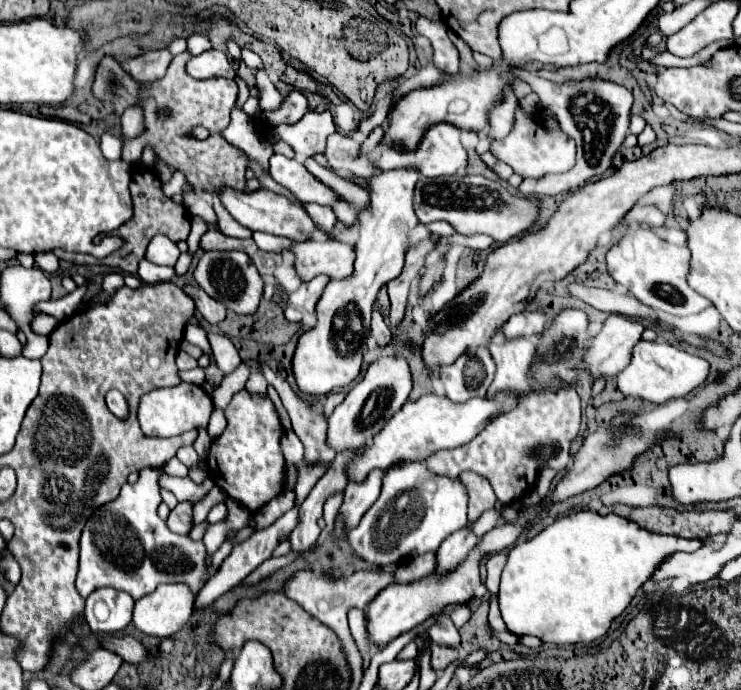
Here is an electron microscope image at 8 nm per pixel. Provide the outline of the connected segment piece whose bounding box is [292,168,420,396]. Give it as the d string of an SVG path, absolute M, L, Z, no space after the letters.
M398 168L398 170L388 170L378 174L376 178L368 180L368 192L370 192L370 204L368 208L358 212L358 228L360 228L360 238L356 242L356 262L354 262L354 274L344 278L344 280L330 280L328 286L322 292L322 298L316 304L318 312L318 324L304 332L298 340L296 354L292 360L294 376L298 382L298 388L304 394L328 394L336 388L346 388L352 384L352 380L360 374L362 366L362 342L370 334L370 314L378 296L378 290L396 278L404 266L404 246L410 230L418 224L418 218L412 208L412 194L414 186L418 182L420 172L414 168Z

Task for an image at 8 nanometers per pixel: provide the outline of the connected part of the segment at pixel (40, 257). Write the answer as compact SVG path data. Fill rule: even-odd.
M44 252L44 254L36 254L34 256L36 264L44 270L44 272L56 272L60 268L60 260L52 254L52 252Z

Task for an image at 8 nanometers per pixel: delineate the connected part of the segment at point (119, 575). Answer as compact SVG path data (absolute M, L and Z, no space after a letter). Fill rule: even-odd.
M143 468L136 484L124 484L120 496L96 508L84 524L80 536L80 568L76 578L76 588L82 598L88 598L98 588L112 586L116 590L128 592L134 600L138 600L154 592L156 586L164 582L184 582L194 592L198 592L218 570L230 550L254 532L250 528L240 530L232 542L222 544L222 548L212 556L210 568L206 568L204 544L192 542L188 536L170 532L166 522L160 520L156 514L156 508L162 502L158 484L160 474L162 468Z

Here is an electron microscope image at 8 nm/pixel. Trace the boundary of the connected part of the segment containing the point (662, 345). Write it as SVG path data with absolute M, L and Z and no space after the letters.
M640 340L634 346L634 354L630 364L618 374L618 388L626 396L640 396L654 404L662 404L672 398L686 396L694 388L698 388L708 376L710 364L694 354L688 354L668 342L646 342Z

